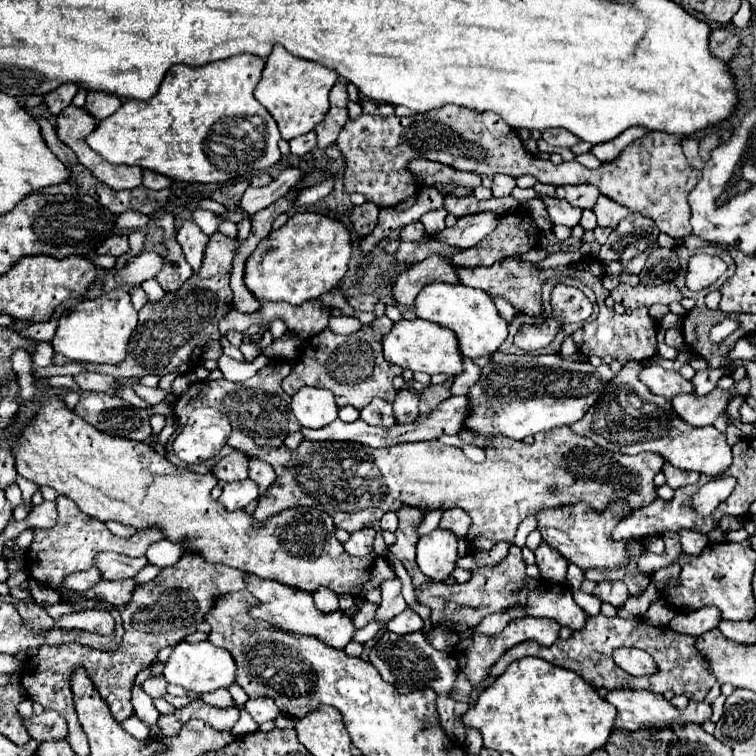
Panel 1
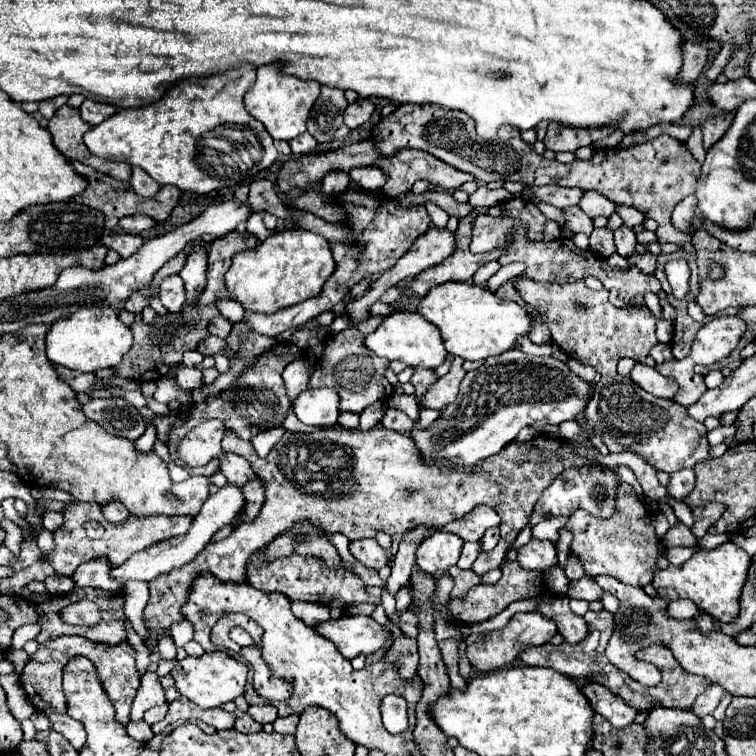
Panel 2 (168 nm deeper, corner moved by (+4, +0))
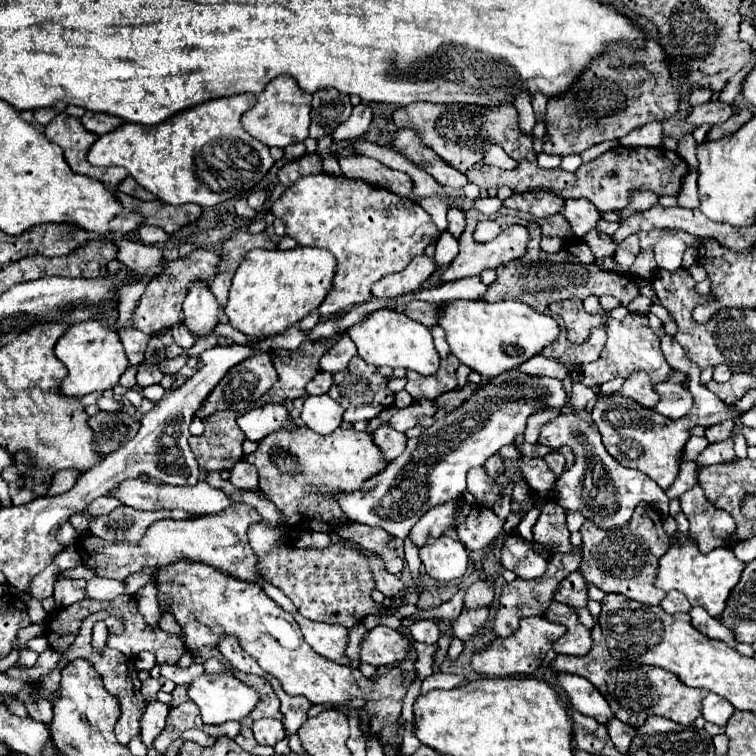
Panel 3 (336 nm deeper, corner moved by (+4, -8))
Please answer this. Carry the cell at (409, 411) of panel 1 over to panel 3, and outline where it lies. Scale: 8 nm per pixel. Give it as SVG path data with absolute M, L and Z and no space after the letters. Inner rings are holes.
M383 424L383 426L375 432L373 442L381 448L383 458L385 458L387 462L391 462L393 458L397 458L397 456L405 450L407 438L405 438L405 434L393 430L389 424Z

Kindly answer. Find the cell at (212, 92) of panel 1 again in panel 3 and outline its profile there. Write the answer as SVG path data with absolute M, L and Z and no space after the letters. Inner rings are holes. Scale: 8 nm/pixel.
M237 94L229 98L219 98L213 102L205 102L201 106L193 106L157 126L141 126L141 124L121 124L117 130L99 136L91 146L87 158L93 166L123 166L153 196L171 206L181 206L187 202L199 206L215 206L229 198L243 196L249 192L273 166L273 158L269 148L245 132L241 126L241 116L255 106L255 96Z

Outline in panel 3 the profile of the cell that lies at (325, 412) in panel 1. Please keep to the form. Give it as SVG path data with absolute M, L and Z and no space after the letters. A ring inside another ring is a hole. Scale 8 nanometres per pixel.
M327 394L323 396L307 396L301 412L301 420L317 434L331 434L335 428L339 428L343 420L343 408L335 400L331 400Z

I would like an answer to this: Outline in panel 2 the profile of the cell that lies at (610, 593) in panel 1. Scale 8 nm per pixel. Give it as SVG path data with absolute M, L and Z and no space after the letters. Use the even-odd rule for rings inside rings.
M583 576L581 580L573 582L571 588L569 588L569 594L571 598L579 598L579 600L587 600L587 602L593 602L593 600L599 600L603 594L601 586L597 586L597 582L589 576Z

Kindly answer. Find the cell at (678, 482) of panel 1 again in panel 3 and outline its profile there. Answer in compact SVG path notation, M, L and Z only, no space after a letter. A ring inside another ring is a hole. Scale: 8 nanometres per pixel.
M699 484L689 492L681 494L681 510L691 524L689 536L697 542L701 552L711 552L717 546L735 544L733 540L729 540L735 532L733 516L715 508L707 500Z

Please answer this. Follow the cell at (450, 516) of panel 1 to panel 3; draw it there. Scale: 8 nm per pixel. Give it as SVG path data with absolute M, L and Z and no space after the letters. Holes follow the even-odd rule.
M475 506L467 520L457 526L459 540L469 548L469 550L481 550L489 546L501 532L505 520L501 520L491 508L485 506Z

